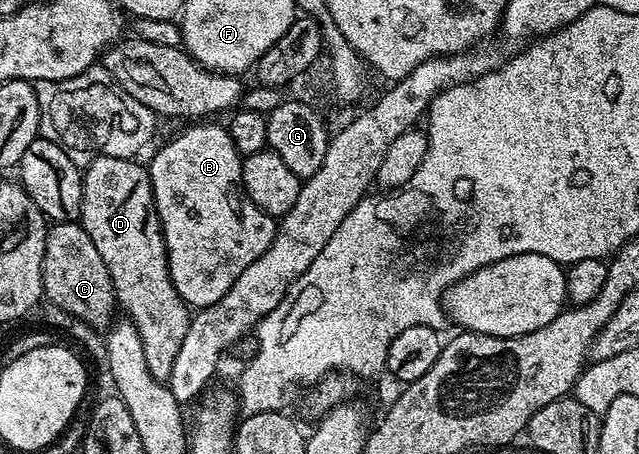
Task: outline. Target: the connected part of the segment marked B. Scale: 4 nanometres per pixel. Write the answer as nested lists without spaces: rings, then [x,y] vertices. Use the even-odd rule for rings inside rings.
[[[197,121],[186,131],[181,131],[170,143],[165,143],[147,163],[153,204],[161,222],[161,232],[165,238],[165,256],[169,262],[171,281],[179,297],[188,303],[190,308],[200,309],[215,305],[235,285],[239,273],[251,265],[271,245],[277,232],[274,216],[263,213],[250,201],[241,186],[242,155],[235,149],[229,136],[228,126],[215,121]]]

